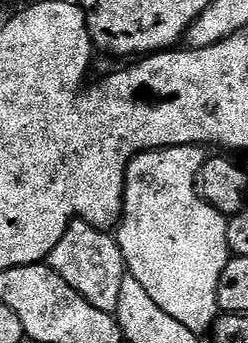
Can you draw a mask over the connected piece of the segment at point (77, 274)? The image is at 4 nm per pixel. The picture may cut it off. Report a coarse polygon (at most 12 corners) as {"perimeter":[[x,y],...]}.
{"perimeter":[[76,218],[45,262],[115,312],[127,271],[114,235]]}

